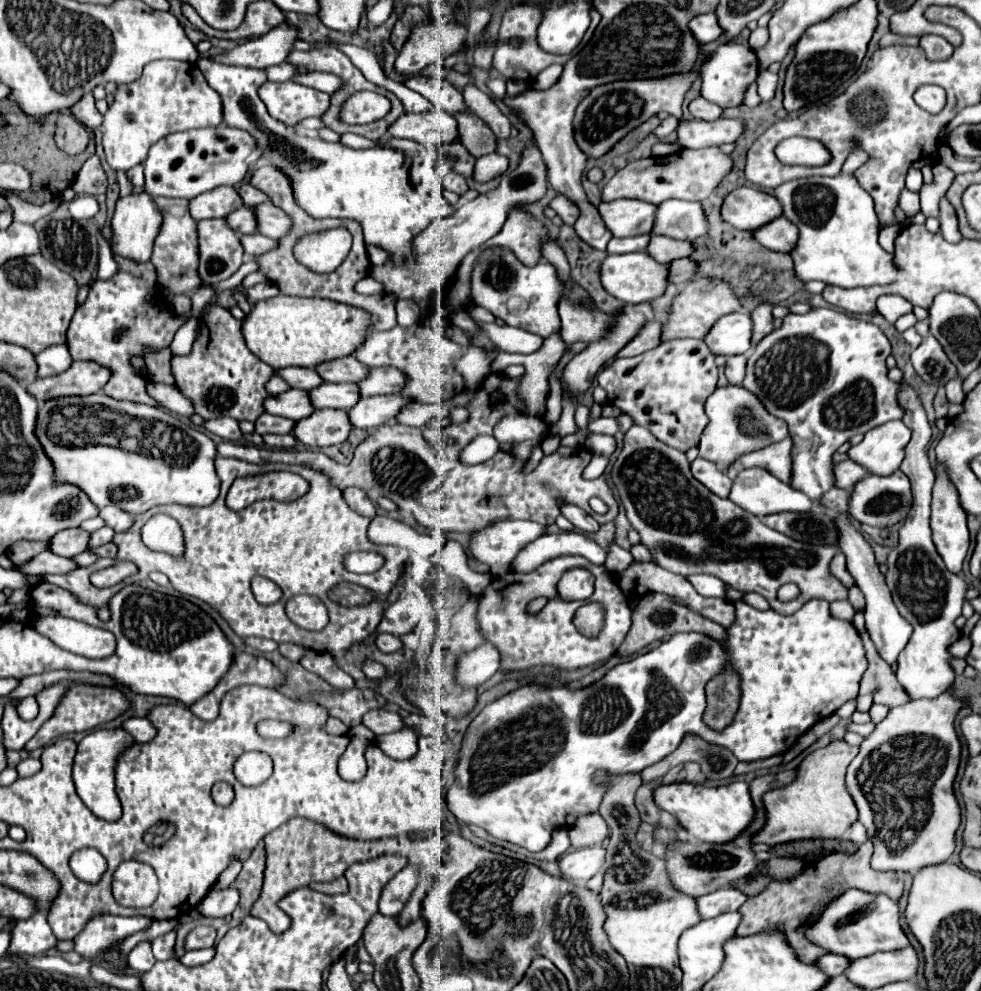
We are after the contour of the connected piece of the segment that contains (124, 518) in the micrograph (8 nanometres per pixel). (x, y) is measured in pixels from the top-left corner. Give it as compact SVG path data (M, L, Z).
M108 506L108 508L102 508L100 510L100 516L106 520L108 526L112 526L112 530L116 532L128 532L134 524L134 516L124 512L124 510L118 510L116 506Z

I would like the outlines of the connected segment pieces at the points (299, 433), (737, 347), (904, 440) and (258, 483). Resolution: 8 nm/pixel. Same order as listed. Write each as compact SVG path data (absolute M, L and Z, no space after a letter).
M316 410L312 416L296 422L294 436L306 446L342 444L352 430L346 410Z
M734 312L724 318L720 318L712 332L704 338L708 348L714 354L732 356L732 354L744 354L750 348L752 338L752 318L748 312Z
M892 420L888 424L882 424L878 428L872 428L864 440L858 446L850 448L850 458L858 464L864 464L864 468L870 470L870 474L880 474L880 476L888 476L892 472L896 472L904 460L904 448L910 442L910 430L904 426L902 420Z
M264 472L236 478L226 496L226 505L240 511L256 500L273 499L290 502L308 492L308 482L292 472Z

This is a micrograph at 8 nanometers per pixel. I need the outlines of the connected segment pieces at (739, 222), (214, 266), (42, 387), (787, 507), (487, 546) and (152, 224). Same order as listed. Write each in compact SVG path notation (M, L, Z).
M742 186L728 194L728 198L724 200L722 216L724 220L728 220L728 224L740 230L754 232L770 220L780 218L782 204L776 200L776 196L770 196L756 188Z
M224 218L200 220L200 278L202 282L220 282L230 278L242 264L244 248L240 236L228 226Z
M74 362L66 372L50 378L34 380L26 390L38 400L46 402L64 396L88 396L102 390L108 382L108 368L92 362Z
M762 468L740 470L730 498L758 518L776 512L810 512L814 508L814 502L808 496L790 490L790 486Z
M502 520L472 534L470 550L474 558L488 564L494 576L510 572L510 564L516 554L530 542L546 534L546 526L526 520Z
M148 192L140 194L128 194L116 202L116 212L112 218L112 230L114 230L114 250L120 256L128 256L136 262L146 262L152 256L154 240L162 226L162 214L154 204L154 198Z

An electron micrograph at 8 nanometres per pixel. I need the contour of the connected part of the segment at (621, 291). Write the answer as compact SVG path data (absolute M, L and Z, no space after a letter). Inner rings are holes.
M632 252L620 256L608 256L602 264L602 284L612 296L626 304L652 302L666 292L668 286L668 264L656 262L648 252Z

